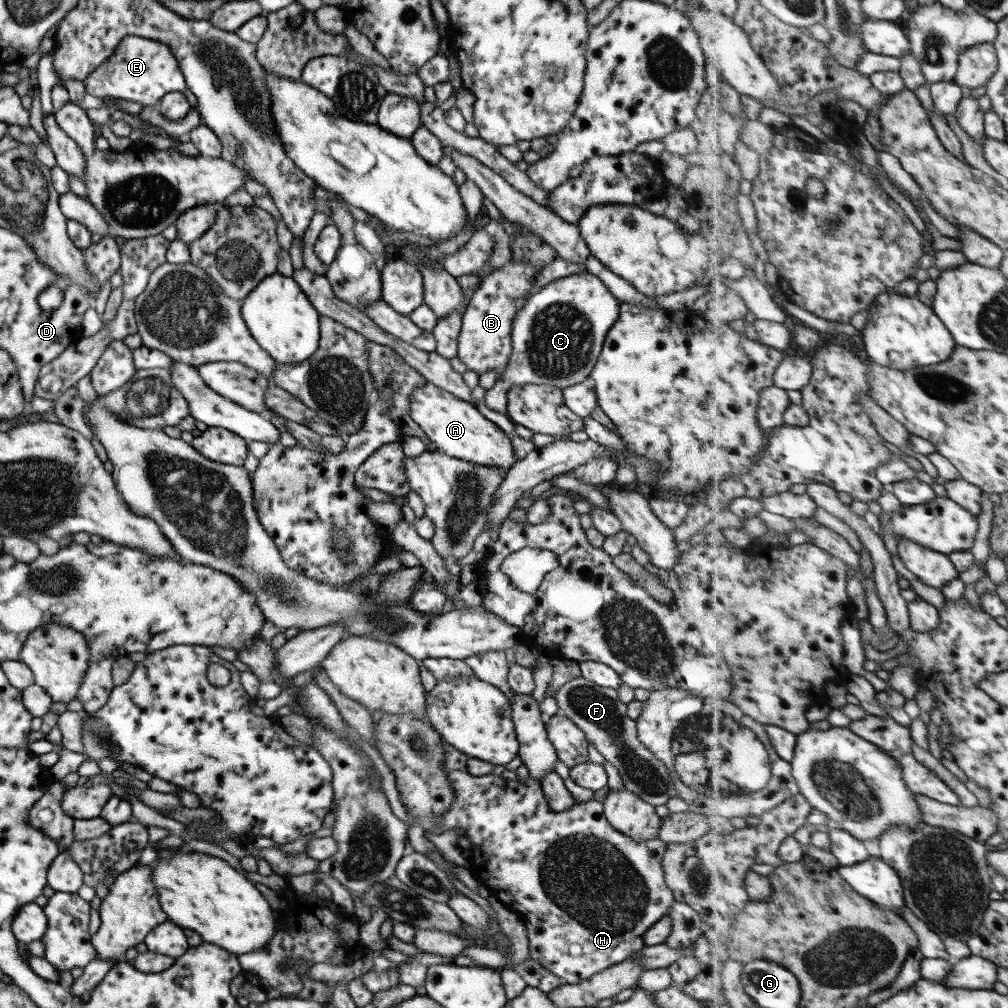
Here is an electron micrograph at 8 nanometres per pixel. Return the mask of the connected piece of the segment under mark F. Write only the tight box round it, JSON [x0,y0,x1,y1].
[554,677,678,807]

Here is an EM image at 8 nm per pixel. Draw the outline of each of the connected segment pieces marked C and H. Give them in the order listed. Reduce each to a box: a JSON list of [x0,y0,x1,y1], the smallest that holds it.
[[486,271,620,414],[437,743,675,984]]

